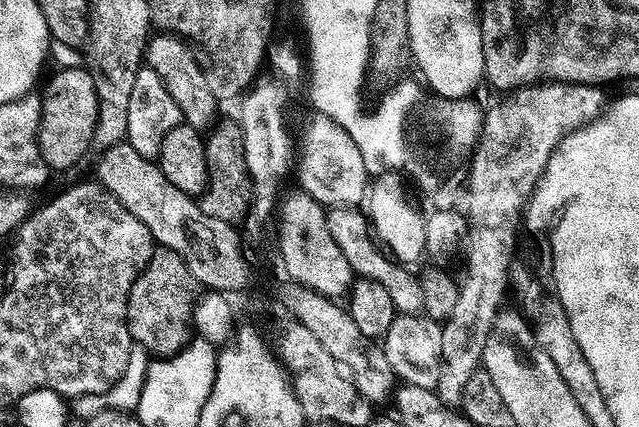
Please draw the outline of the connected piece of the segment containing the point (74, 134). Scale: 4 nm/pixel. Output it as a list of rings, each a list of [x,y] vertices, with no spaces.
[[[71,66],[68,70],[59,70],[47,82],[47,87],[41,90],[43,103],[41,104],[41,120],[39,121],[39,147],[45,164],[52,171],[67,170],[75,166],[87,154],[87,149],[92,149],[97,128],[97,92],[93,88],[93,76],[90,70]]]

